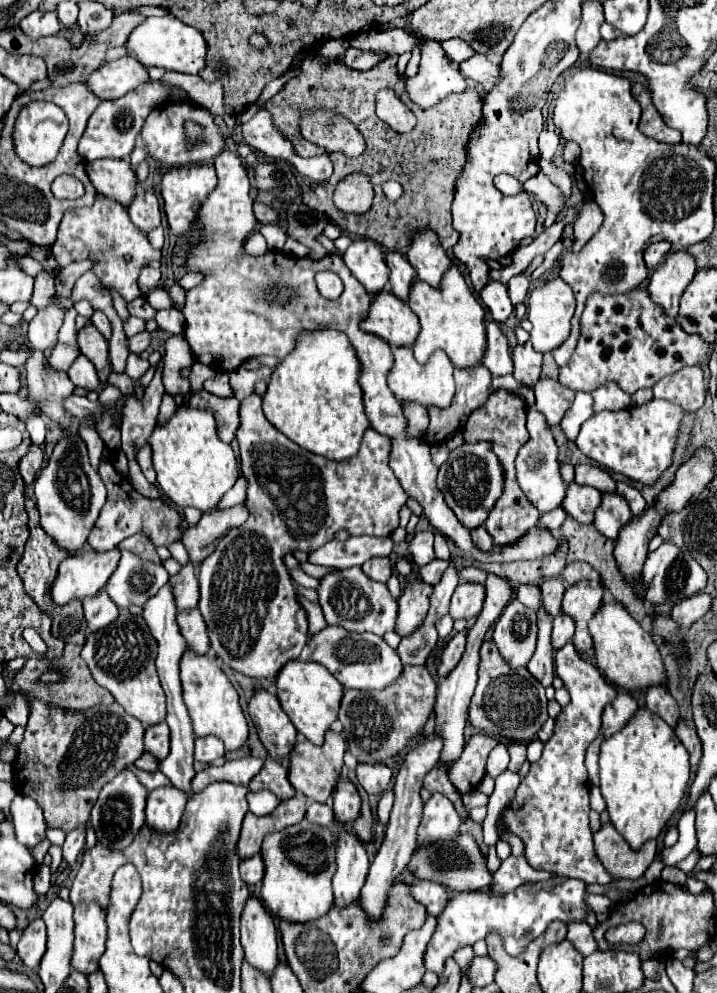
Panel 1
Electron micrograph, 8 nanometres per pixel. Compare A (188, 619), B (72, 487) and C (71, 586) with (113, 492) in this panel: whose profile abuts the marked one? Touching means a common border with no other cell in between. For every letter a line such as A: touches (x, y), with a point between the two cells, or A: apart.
A: apart
B: touches (101, 508)
C: touches (101, 551)

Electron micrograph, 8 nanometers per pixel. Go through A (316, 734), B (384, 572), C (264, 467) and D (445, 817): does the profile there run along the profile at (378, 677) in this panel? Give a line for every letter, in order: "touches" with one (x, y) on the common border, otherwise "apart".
A: touches (328, 671)
B: apart
C: touches (306, 642)
D: apart

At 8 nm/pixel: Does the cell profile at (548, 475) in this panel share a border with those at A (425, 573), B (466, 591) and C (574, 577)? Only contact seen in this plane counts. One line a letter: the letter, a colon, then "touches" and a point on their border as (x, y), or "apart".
A: apart
B: apart
C: apart

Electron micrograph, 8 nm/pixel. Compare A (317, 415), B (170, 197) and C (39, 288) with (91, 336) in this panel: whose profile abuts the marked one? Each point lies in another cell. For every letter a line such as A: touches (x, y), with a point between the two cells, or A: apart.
A: apart
B: apart
C: apart

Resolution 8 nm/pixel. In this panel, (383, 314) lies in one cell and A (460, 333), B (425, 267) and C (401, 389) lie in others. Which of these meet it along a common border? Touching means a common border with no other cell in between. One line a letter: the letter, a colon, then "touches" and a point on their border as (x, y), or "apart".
A: touches (417, 321)
B: apart
C: touches (402, 346)

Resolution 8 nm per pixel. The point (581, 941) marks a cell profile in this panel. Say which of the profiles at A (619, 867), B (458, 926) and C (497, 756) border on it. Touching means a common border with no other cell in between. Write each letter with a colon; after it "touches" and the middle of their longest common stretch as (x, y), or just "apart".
A: apart
B: touches (575, 920)
C: apart

